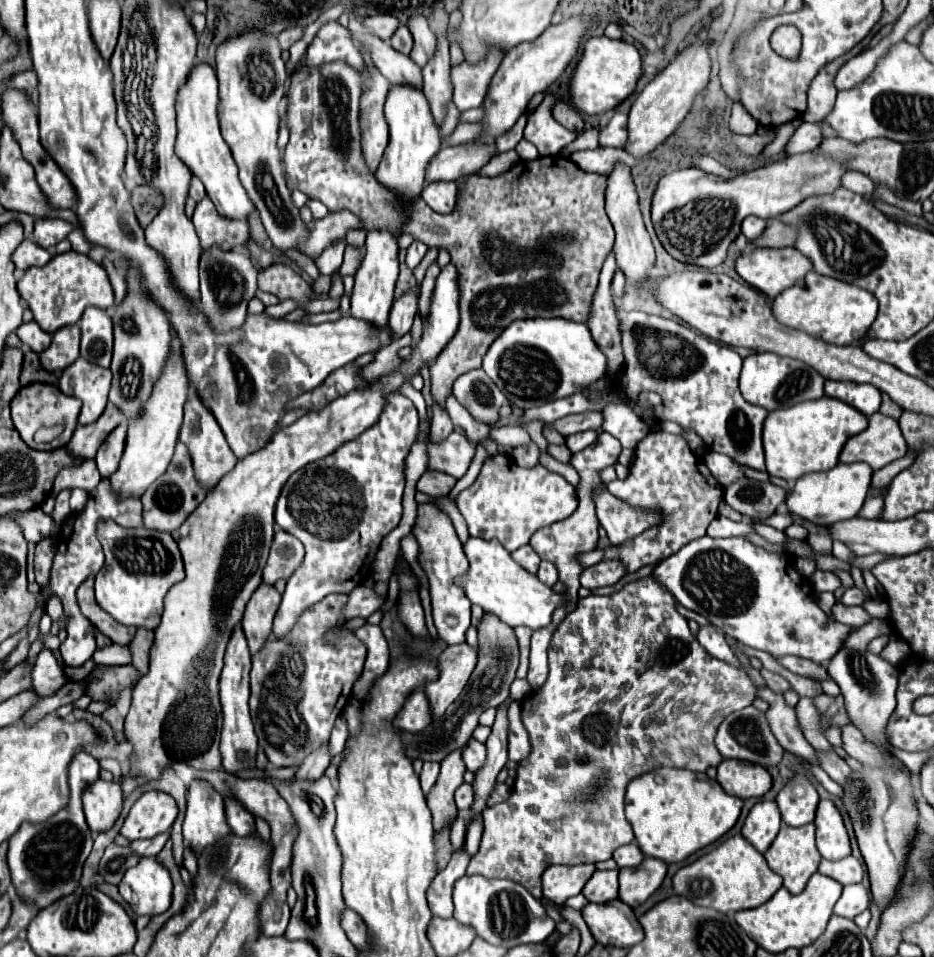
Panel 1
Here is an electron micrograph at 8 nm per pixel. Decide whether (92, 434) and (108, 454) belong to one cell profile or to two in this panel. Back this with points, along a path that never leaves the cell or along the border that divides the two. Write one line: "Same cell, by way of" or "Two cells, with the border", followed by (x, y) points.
Two cells, with the border (95, 459), (97, 451), (100, 449), (102, 442), (108, 437), (108, 434), (111, 434), (112, 430), (115, 430), (126, 420)

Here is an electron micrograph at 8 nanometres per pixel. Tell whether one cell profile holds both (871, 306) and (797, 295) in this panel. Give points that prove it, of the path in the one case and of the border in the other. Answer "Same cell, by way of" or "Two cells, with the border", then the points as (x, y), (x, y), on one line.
Same cell, by way of (869, 307)

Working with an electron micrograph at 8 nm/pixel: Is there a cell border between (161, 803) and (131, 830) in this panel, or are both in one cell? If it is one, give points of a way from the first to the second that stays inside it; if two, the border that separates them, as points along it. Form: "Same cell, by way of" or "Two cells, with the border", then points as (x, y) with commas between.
Same cell, by way of (130, 821)

